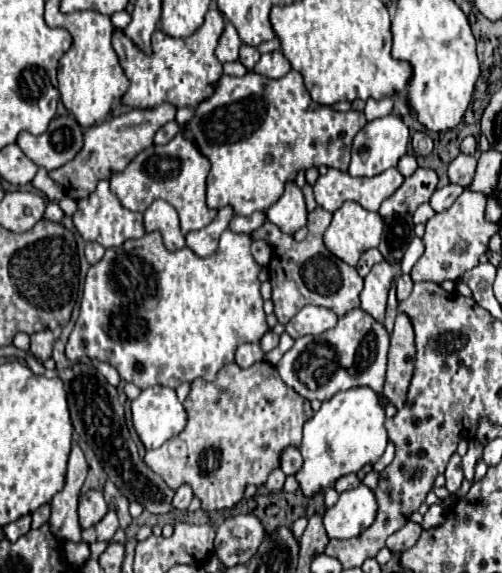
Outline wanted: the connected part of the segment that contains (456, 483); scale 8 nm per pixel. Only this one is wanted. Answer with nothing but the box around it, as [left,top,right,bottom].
[444,454,464,494]

